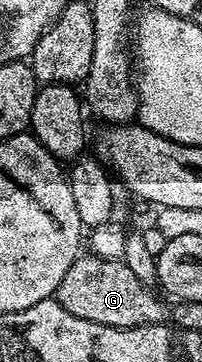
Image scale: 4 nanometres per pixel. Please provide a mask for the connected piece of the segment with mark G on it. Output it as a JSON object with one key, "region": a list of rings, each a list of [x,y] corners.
{"region":[[[87,252],[65,272],[65,280],[61,280],[53,297],[65,312],[73,312],[73,316],[81,316],[81,320],[93,320],[93,324],[113,328],[137,328],[157,326],[164,321],[167,314],[164,299],[155,293],[152,287],[141,284],[122,260],[101,260],[96,254]]]}

